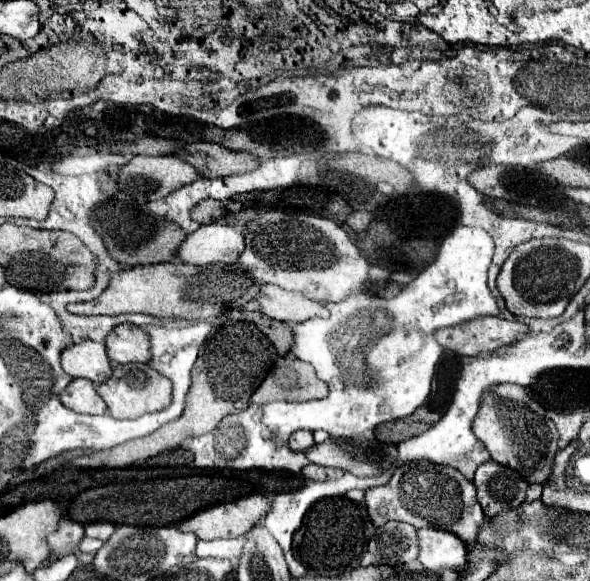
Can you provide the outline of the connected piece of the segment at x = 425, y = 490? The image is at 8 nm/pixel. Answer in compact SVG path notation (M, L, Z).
M404 462L400 464L392 478L384 486L376 486L364 492L368 516L374 526L384 526L390 520L408 522L414 528L434 526L442 530L452 530L458 534L466 548L474 552L478 528L484 524L484 512L476 500L476 486L472 480L464 478L458 470L450 466L434 466L432 462Z

